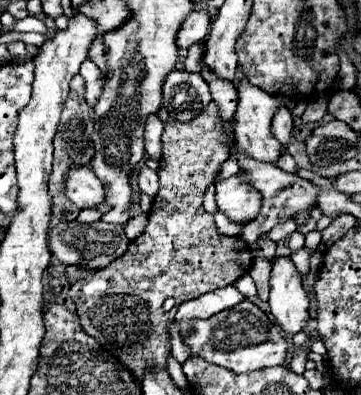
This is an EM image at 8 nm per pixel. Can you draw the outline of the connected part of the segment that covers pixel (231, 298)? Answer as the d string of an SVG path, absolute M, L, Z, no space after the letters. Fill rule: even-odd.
M229 285L182 303L177 310L177 322L181 328L181 336L189 332L191 320L209 318L225 308L233 308L235 304L243 302L243 299L244 296L239 290L234 285Z

